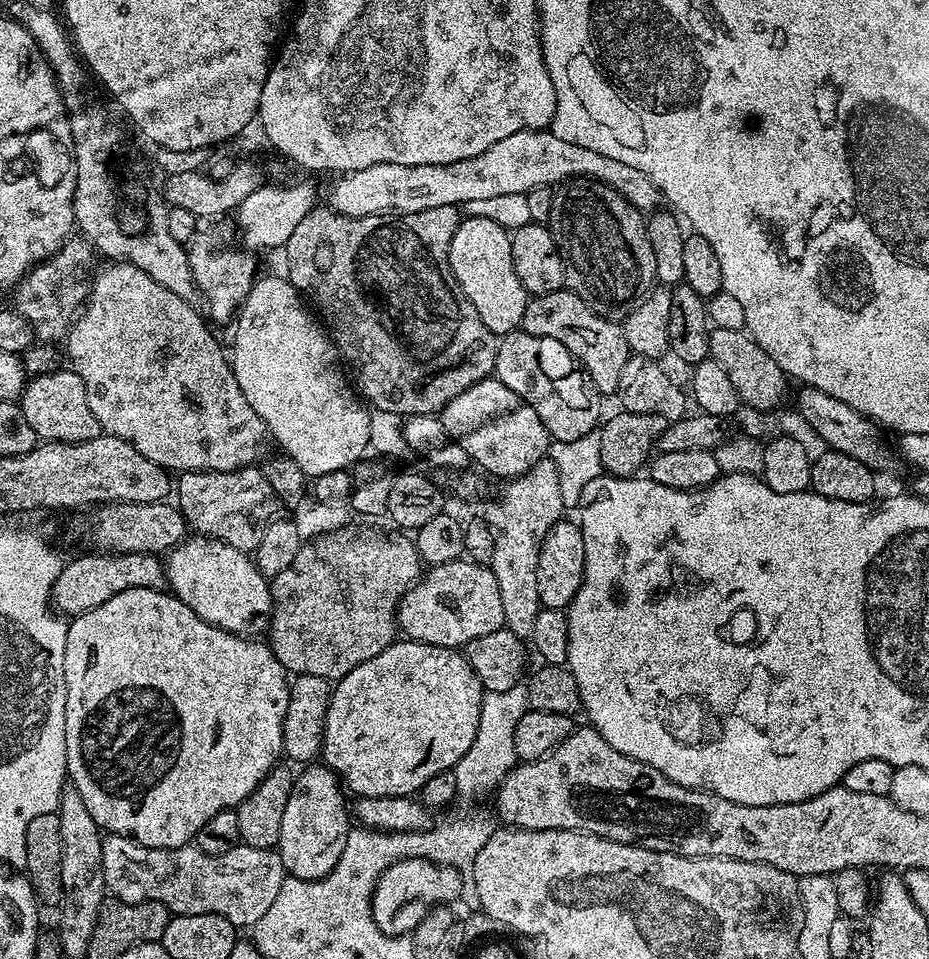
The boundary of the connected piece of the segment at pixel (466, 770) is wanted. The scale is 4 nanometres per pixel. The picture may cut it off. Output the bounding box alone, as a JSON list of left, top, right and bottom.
[454,683,529,797]

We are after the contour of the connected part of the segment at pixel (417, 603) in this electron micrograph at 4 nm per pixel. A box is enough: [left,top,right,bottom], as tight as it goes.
[396,558,504,649]

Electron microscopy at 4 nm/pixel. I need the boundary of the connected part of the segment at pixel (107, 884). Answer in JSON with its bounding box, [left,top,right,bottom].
[102,836,286,930]

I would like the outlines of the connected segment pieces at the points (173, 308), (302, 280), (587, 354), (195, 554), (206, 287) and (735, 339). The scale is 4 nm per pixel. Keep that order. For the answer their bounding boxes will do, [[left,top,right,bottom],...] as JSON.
[[66,262,266,472],[282,206,500,418],[523,290,630,394],[166,535,272,638],[187,231,258,325],[708,327,789,412]]

